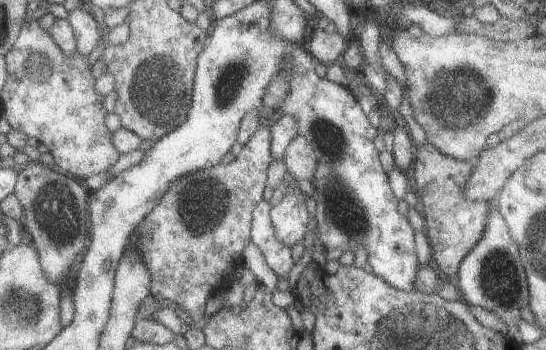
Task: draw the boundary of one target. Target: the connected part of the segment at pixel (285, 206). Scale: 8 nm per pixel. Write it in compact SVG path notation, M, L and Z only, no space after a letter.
M289 172L285 179L289 188L283 201L272 209L272 218L276 224L278 237L288 246L295 247L299 241L307 237L311 217L305 201L307 195L295 183L296 177Z

